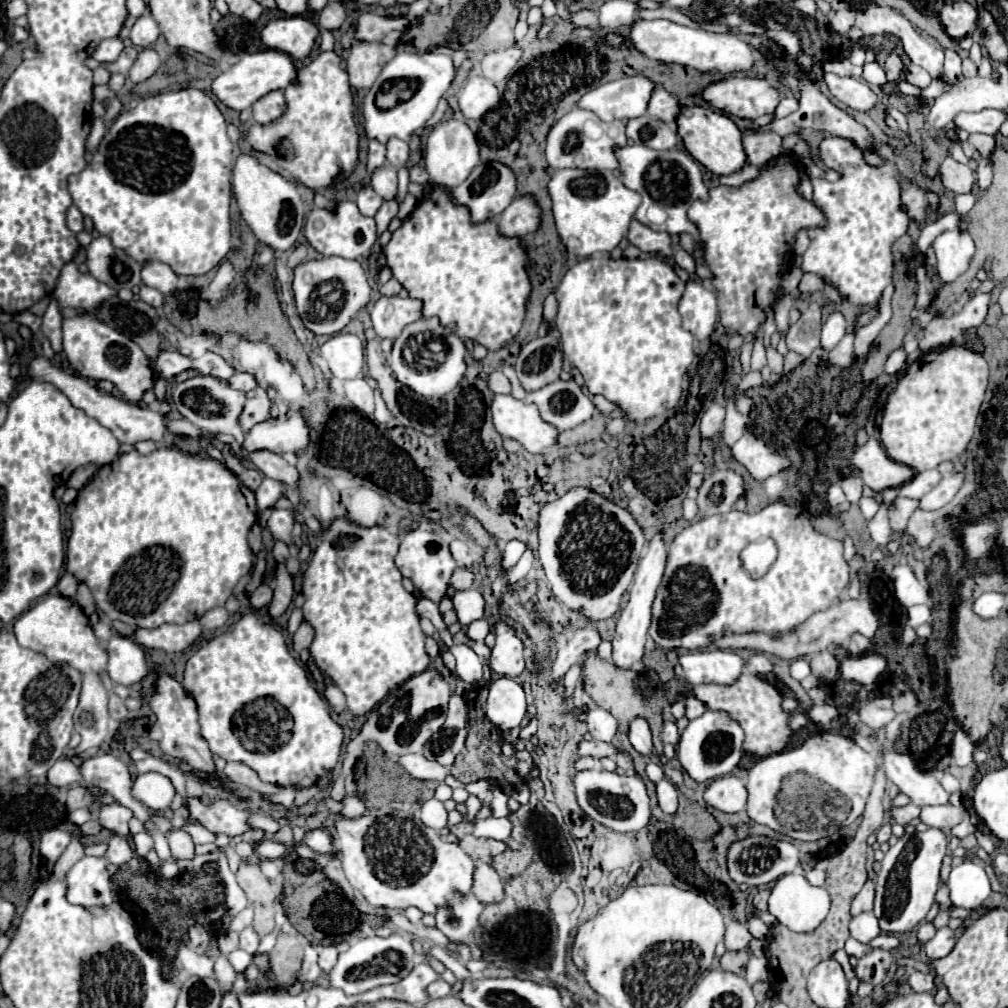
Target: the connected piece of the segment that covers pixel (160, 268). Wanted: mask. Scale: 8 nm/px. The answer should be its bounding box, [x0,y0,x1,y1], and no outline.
[141,263,177,295]

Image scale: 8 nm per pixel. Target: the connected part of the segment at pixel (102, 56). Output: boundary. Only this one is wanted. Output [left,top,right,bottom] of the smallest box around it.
[93,35,123,63]

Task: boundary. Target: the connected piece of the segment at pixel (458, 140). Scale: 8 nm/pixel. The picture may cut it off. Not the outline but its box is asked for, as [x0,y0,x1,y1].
[425,119,479,189]

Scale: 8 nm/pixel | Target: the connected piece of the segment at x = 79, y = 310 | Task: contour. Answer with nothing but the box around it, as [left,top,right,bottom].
[53,263,155,403]

